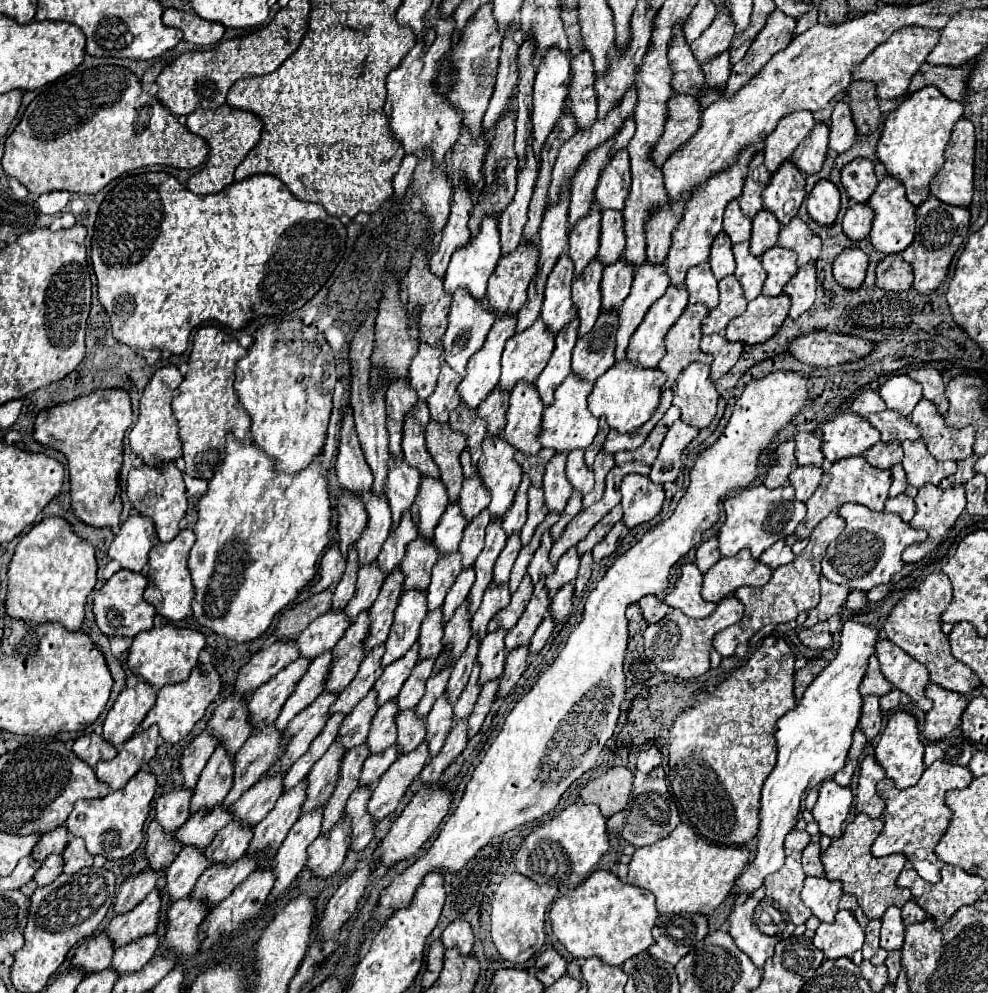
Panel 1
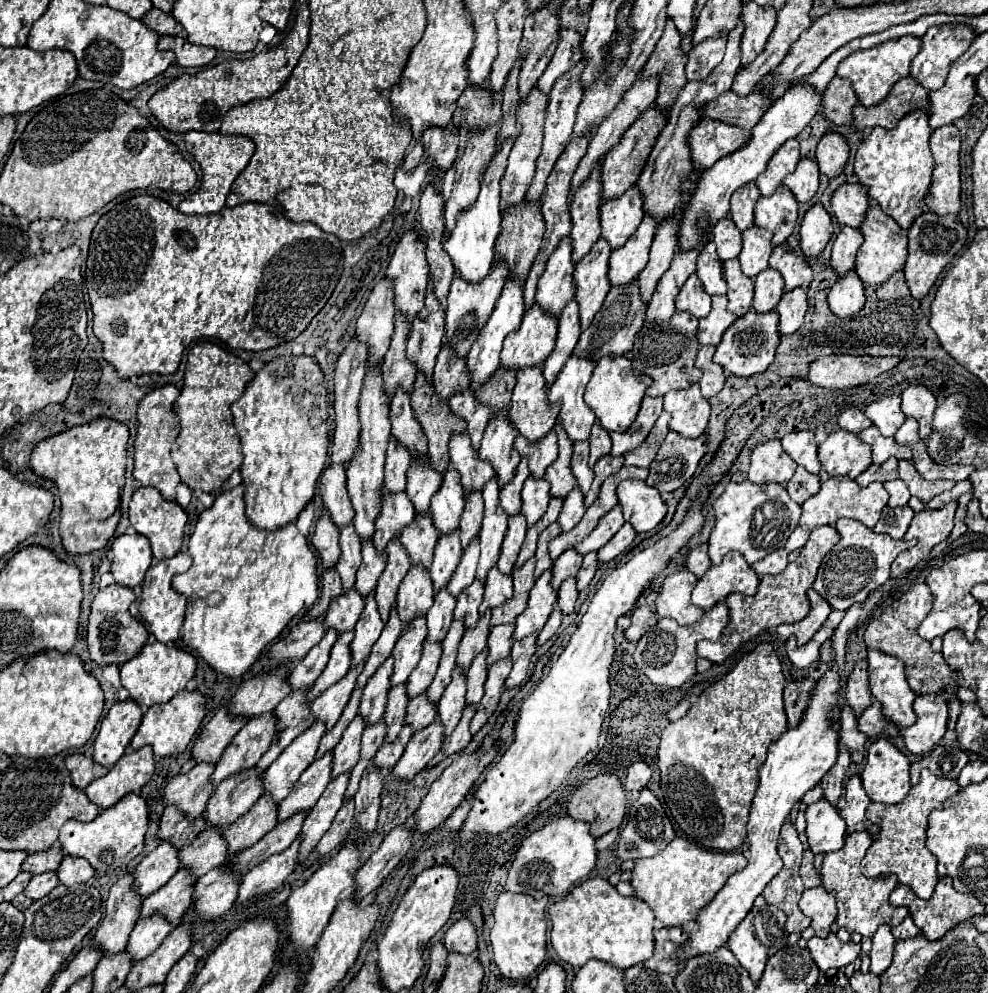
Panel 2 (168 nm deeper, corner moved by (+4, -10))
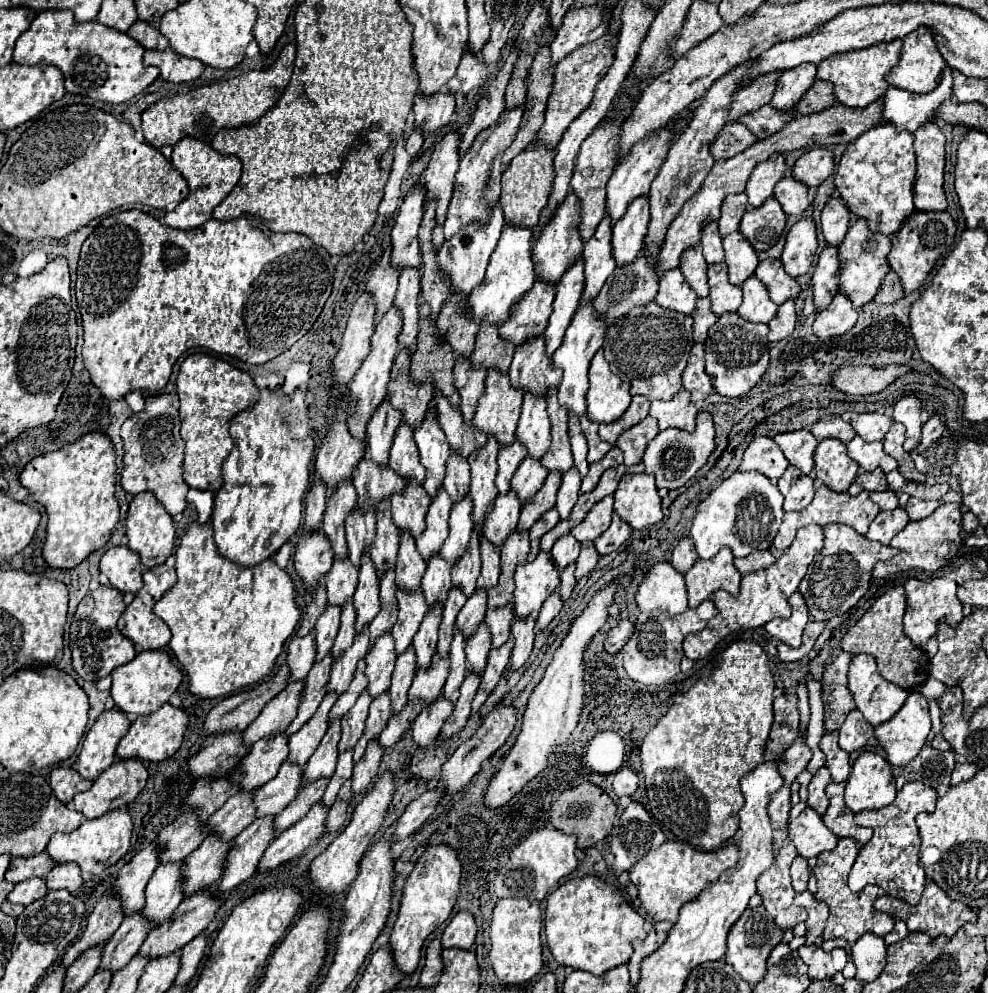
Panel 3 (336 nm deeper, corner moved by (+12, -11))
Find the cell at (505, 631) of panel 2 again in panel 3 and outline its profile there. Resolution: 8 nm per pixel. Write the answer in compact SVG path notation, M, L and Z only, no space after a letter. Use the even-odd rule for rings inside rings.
M508 602L500 608L488 608L486 612L486 624L492 632L492 648L498 648L498 644L504 644L510 636L510 624L514 620L514 604Z

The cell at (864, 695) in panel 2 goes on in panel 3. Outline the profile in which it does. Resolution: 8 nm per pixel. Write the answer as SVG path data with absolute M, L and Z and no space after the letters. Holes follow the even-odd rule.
M842 652L828 666L824 666L820 684L822 684L822 700L824 700L824 730L836 732L840 730L844 716L854 710L854 700L850 690L846 688L846 672L850 666L850 654Z

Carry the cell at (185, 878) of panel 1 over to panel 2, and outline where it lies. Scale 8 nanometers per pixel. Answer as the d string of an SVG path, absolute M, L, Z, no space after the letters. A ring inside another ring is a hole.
M204 829L190 847L184 847L178 851L180 859L180 869L190 871L192 881L198 881L202 875L218 867L228 855L226 855L226 845L222 839L218 839L220 829Z

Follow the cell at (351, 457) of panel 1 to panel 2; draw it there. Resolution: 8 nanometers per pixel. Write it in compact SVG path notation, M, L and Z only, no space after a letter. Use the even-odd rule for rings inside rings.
M350 341L348 347L344 349L344 353L340 355L336 369L334 369L334 411L336 411L336 429L334 429L334 441L332 441L332 463L344 463L348 465L354 457L354 453L358 451L358 443L360 443L360 419L358 419L358 399L360 399L360 391L362 391L362 381L366 375L366 353L368 347L360 345L356 341Z

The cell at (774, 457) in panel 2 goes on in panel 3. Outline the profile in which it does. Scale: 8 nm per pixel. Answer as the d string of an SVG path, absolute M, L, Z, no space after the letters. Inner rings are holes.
M758 436L744 450L740 470L756 470L756 472L762 472L766 478L770 478L772 482L778 482L786 466L788 466L788 460L778 448L778 444L774 444L772 438Z

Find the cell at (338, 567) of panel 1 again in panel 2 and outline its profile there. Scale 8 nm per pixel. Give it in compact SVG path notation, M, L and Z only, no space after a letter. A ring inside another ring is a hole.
M322 515L316 523L316 529L312 535L312 545L318 549L324 569L336 567L336 563L342 555L340 545L338 545L338 537L340 537L340 529L330 521L328 515Z

